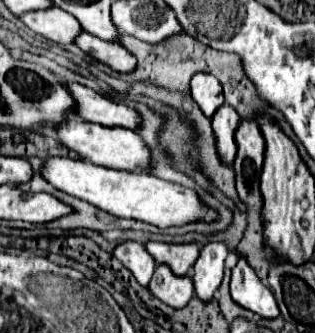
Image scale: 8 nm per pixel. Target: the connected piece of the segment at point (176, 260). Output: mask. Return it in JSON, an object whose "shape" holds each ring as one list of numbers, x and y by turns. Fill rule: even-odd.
{"shape":[[149,241,145,249,153,255,157,263,165,263,177,275,187,275,191,265,197,261,199,247,197,243,159,243]]}

